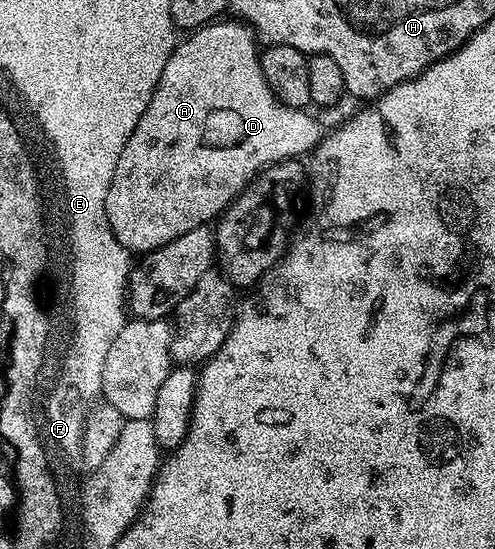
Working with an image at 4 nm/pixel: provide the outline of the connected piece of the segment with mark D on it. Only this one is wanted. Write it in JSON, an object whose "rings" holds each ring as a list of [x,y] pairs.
{"rings":[[[217,18],[203,28],[195,29],[177,43],[176,49],[158,78],[158,90],[208,90],[208,140],[210,140],[210,206],[144,206],[144,156],[142,156],[142,122],[134,126],[130,138],[118,156],[108,181],[108,193],[104,199],[104,210],[108,224],[112,227],[117,241],[132,254],[147,254],[190,230],[211,225],[216,215],[223,213],[233,203],[232,200],[243,188],[247,189],[252,181],[272,164],[284,160],[303,157],[311,153],[322,139],[322,131],[307,111],[287,108],[277,100],[270,90],[260,69],[261,49],[256,48],[258,37],[243,20]]]}

